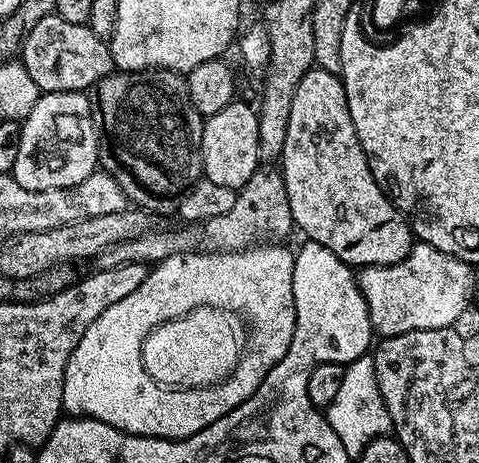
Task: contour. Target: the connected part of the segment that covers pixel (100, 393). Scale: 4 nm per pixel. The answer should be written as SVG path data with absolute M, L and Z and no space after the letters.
M261 245L246 251L213 251L179 252L174 256L167 256L165 260L155 264L149 270L146 281L138 285L134 293L122 297L116 303L111 303L100 316L86 329L82 341L70 353L70 361L66 365L64 378L64 411L72 417L87 417L97 419L106 425L114 425L114 429L125 431L131 435L154 437L155 439L189 439L194 433L214 425L222 417L226 417L234 408L246 401L258 389L258 385L268 371L268 359L264 363L241 362L230 374L232 383L228 387L220 387L217 393L211 392L193 398L182 395L180 399L184 405L166 405L170 413L158 413L158 405L152 401L152 383L148 383L148 375L140 371L140 363L118 363L116 345L124 343L124 327L132 323L132 315L148 315L148 311L158 309L178 309L184 311L192 307L192 303L214 303L229 308L247 308L254 313L253 325L260 327L260 339L288 339L288 331L294 331L296 314L294 313L294 261L293 248L288 245Z

